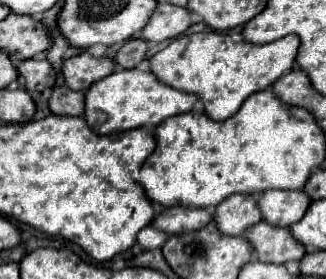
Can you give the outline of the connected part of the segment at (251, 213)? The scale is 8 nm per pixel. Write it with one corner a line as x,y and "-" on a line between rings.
233,194
225,198
213,212
213,220
223,234
241,236
245,228
261,220
257,202
249,194

